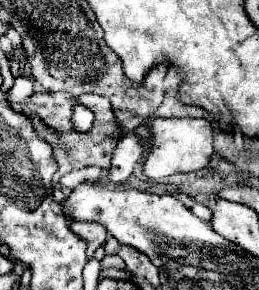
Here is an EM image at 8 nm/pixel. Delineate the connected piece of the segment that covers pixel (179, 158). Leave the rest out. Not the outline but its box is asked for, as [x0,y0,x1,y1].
[144,118,214,178]

